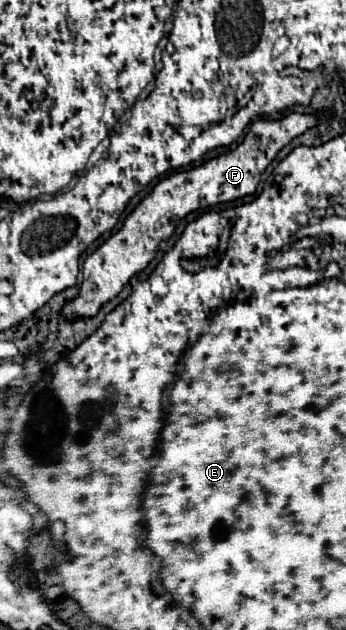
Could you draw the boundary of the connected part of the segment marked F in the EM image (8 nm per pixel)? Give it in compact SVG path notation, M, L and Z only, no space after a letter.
M289 114L281 120L257 120L251 124L243 142L235 150L217 156L213 160L207 160L197 168L181 170L161 180L153 188L153 192L145 196L141 204L129 214L121 230L113 234L109 240L105 240L93 254L85 258L81 292L75 300L71 300L63 308L63 316L67 320L79 316L83 318L95 316L103 304L107 304L111 298L115 298L121 292L121 288L129 282L133 274L141 272L155 258L157 246L175 232L175 226L179 224L181 218L185 218L189 212L253 194L259 186L261 174L275 160L275 154L285 144L289 144L295 136L303 134L307 128L315 124L317 124L317 116L307 116L307 114Z

